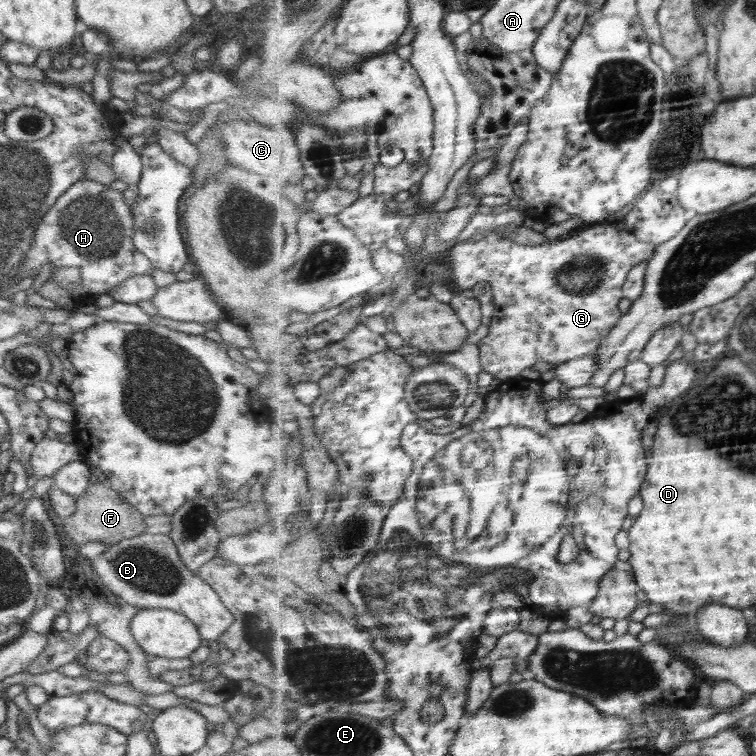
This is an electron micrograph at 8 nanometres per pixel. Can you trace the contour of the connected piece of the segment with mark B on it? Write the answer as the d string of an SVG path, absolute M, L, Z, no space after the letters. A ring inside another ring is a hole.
M142 533L125 538L106 550L91 564L103 586L124 603L138 609L167 609L182 614L199 629L205 643L221 640L234 623L234 616L216 591L182 562L173 540L167 534Z

